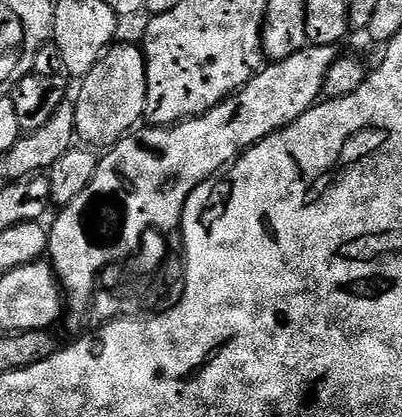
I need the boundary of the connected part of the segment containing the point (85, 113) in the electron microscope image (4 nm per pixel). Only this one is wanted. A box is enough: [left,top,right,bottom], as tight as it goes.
[73,43,147,149]

